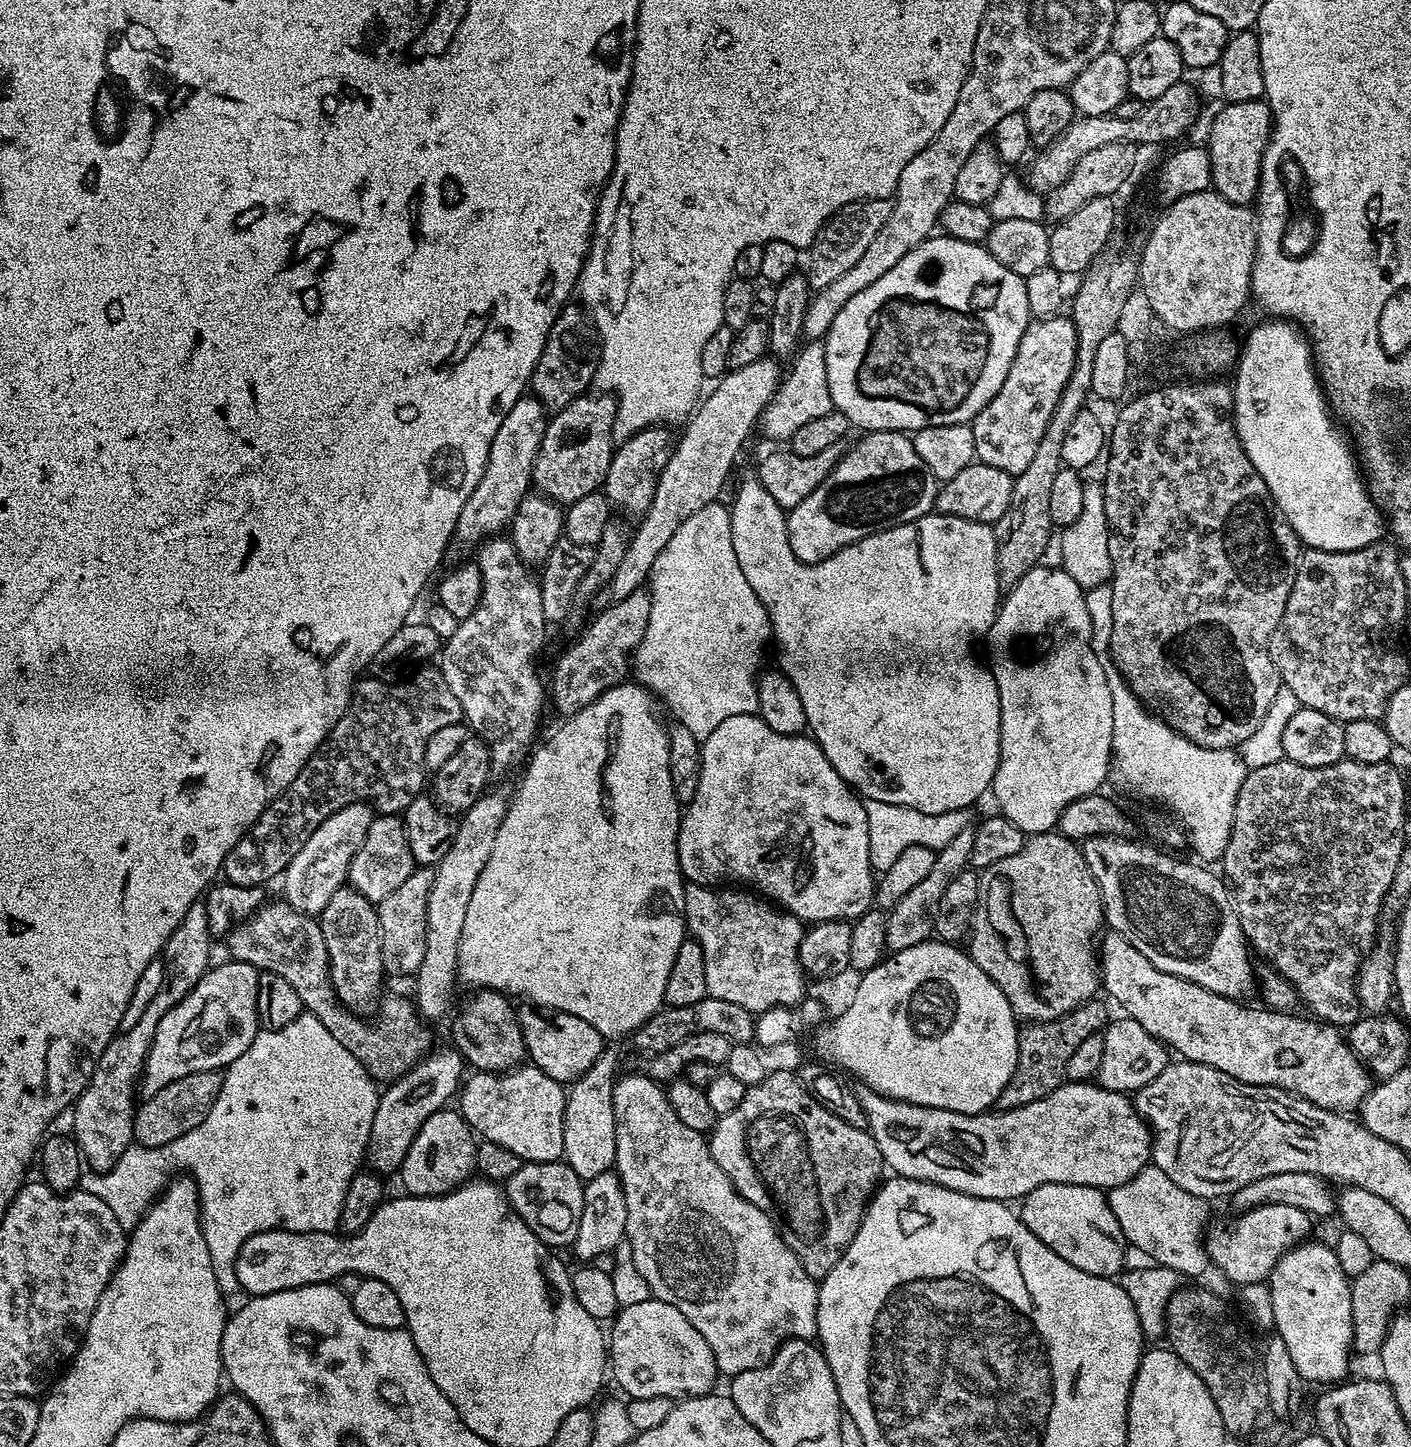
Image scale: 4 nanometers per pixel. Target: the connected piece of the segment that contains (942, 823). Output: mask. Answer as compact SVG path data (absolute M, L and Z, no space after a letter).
M869 799L864 800L864 809L866 826L870 826L870 862L877 873L890 870L894 858L898 858L898 854L902 854L902 850L910 846L939 850L946 846L946 842L951 842L958 834L962 834L962 830L970 827L969 813L965 810L950 810L946 814L922 814L922 810Z

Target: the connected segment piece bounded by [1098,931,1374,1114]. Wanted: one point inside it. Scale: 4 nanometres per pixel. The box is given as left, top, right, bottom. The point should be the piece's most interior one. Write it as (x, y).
(1308, 1058)

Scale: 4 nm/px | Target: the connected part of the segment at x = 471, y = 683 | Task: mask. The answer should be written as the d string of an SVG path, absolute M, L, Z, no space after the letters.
M497 534L485 540L475 552L474 562L482 574L482 598L474 614L460 621L458 630L454 630L450 639L443 641L438 653L438 666L446 678L446 686L450 686L454 698L458 698L462 706L467 727L471 731L473 728L476 731L473 733L491 746L493 765L497 769L512 768L520 759L523 761L537 743L536 731L540 728L544 704L546 708L546 688L540 685L536 677L536 655L544 648L546 627L540 582L533 569L522 562L507 535Z

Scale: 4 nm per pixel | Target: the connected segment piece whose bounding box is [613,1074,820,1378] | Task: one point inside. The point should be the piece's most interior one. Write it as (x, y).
(700, 1245)

